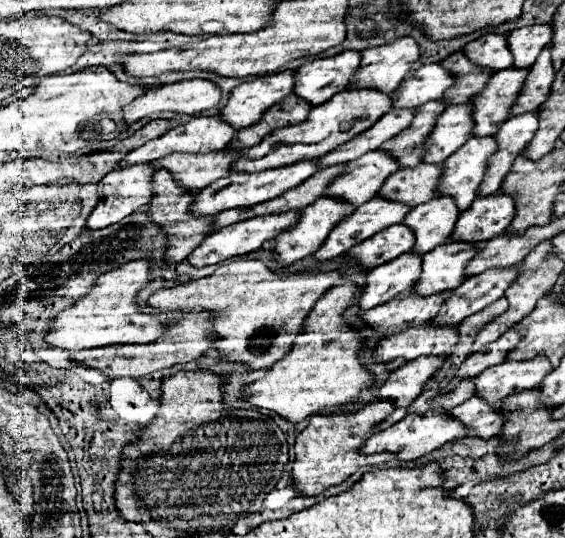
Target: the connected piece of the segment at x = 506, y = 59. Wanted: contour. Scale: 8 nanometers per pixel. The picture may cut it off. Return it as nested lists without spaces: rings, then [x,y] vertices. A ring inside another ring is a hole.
[[[488,32],[478,40],[468,42],[462,50],[466,50],[466,54],[470,54],[470,58],[478,62],[478,66],[494,66],[494,70],[504,70],[514,64],[514,58],[508,48],[508,32]]]

